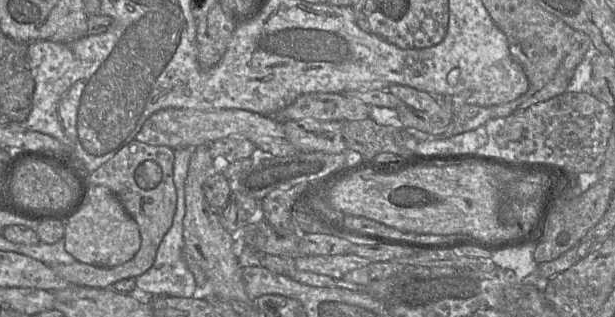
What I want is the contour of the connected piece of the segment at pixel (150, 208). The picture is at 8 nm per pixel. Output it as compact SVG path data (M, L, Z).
M136 139L120 149L111 159L102 164L97 170L88 174L86 189L90 185L102 185L110 189L122 203L127 213L134 219L139 227L141 244L135 256L124 264L114 267L98 267L79 261L73 264L54 264L51 269L61 278L71 284L95 288L110 288L115 282L126 278L136 278L149 270L156 258L158 247L172 226L176 210L177 193L173 181L174 150L168 146L149 145Z

